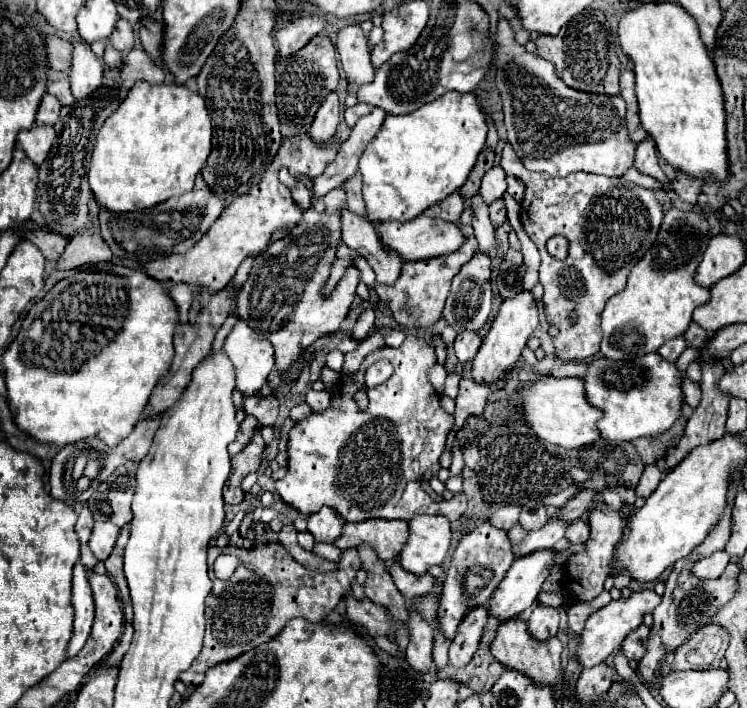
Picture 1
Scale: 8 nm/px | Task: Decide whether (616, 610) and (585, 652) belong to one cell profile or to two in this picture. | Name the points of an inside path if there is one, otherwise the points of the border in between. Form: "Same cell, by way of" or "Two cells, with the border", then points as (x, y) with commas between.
Same cell, by way of (600, 630)

